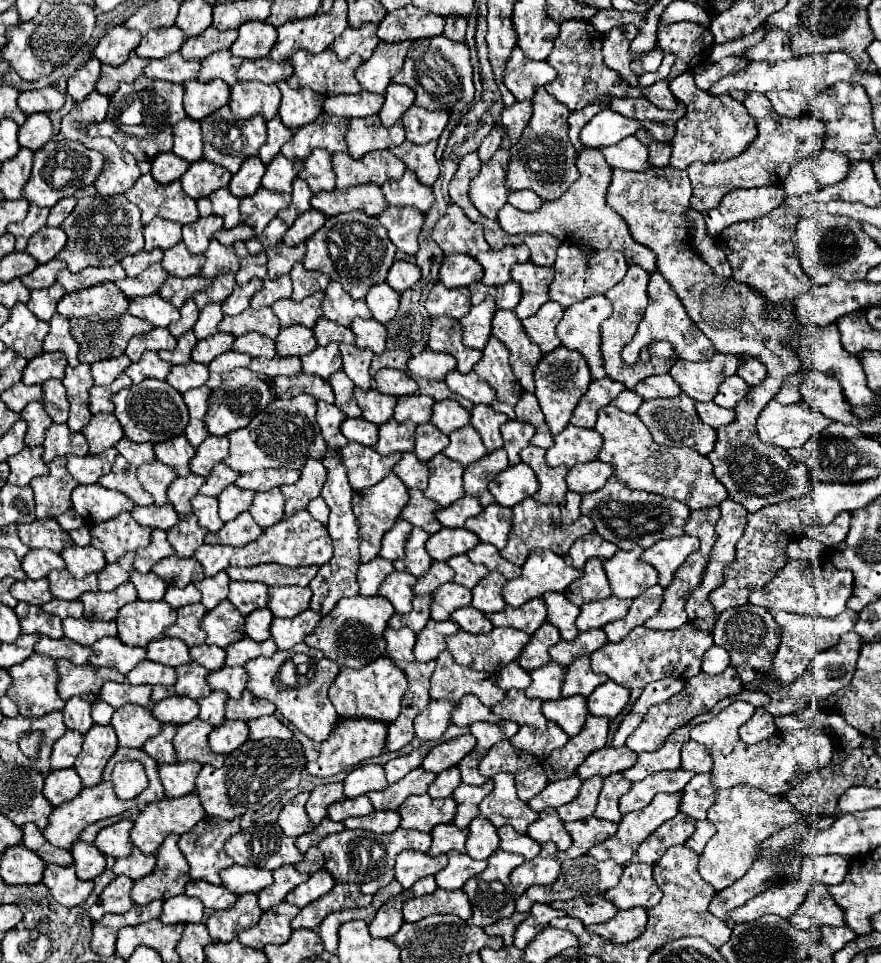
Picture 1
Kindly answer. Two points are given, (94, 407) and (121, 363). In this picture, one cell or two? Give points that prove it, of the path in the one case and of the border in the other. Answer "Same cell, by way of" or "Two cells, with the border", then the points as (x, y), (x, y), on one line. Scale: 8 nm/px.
Two cells, with the border (94, 384), (98, 386), (111, 385), (111, 383), (113, 383), (113, 381), (117, 377), (119, 377), (119, 375), (122, 375), (125, 372)

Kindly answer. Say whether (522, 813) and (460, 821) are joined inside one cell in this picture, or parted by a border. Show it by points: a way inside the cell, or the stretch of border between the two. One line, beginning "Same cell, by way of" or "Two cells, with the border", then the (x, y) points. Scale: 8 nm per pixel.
Two cells, with the border (480, 816), (479, 805), (481, 804), (481, 801), (483, 801), (483, 799), (494, 789), (494, 783), (492, 778)

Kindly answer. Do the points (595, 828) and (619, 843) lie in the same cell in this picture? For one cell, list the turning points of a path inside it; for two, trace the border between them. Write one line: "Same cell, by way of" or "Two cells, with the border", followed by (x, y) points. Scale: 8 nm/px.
Two cells, with the border (588, 854), (589, 849), (593, 845), (615, 835), (618, 823)

